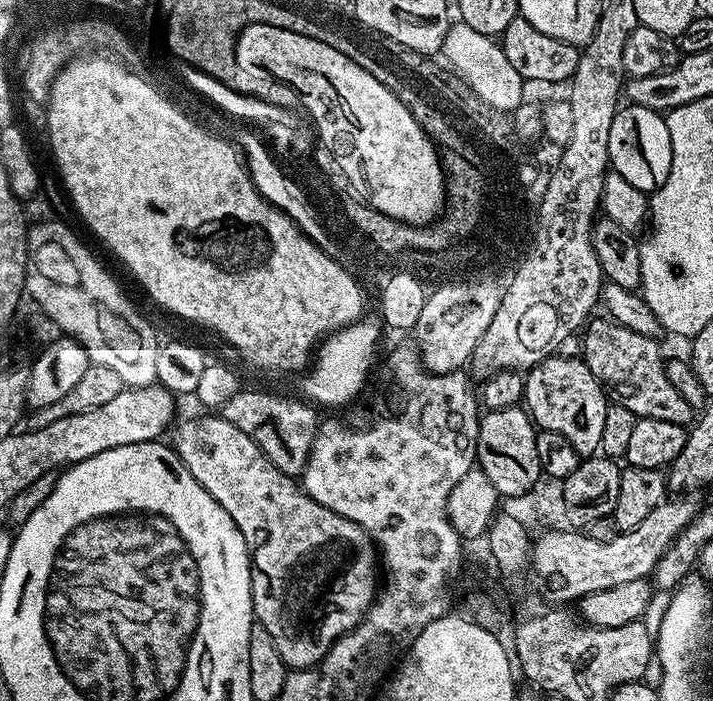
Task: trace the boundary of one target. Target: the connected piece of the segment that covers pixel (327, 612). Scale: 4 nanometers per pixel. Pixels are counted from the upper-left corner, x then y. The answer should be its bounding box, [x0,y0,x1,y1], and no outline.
[170,414,378,669]

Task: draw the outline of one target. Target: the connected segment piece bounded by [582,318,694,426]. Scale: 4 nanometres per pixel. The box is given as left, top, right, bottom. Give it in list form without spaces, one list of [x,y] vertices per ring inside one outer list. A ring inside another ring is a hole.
[[[593,319],[583,329],[582,359],[590,374],[594,374],[594,378],[598,378],[598,382],[604,385],[607,395],[626,406],[626,410],[630,410],[639,419],[658,418],[662,422],[691,425],[694,409],[686,402],[686,398],[682,398],[682,394],[676,392],[675,386],[670,382],[666,356],[660,353],[657,341],[651,336],[643,336],[624,328],[611,319],[603,319]]]

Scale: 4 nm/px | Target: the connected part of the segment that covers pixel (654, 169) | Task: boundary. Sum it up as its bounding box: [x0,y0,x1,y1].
[608,104,671,194]

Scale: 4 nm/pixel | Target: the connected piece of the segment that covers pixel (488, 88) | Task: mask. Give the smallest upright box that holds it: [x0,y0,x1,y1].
[440,20,526,114]

